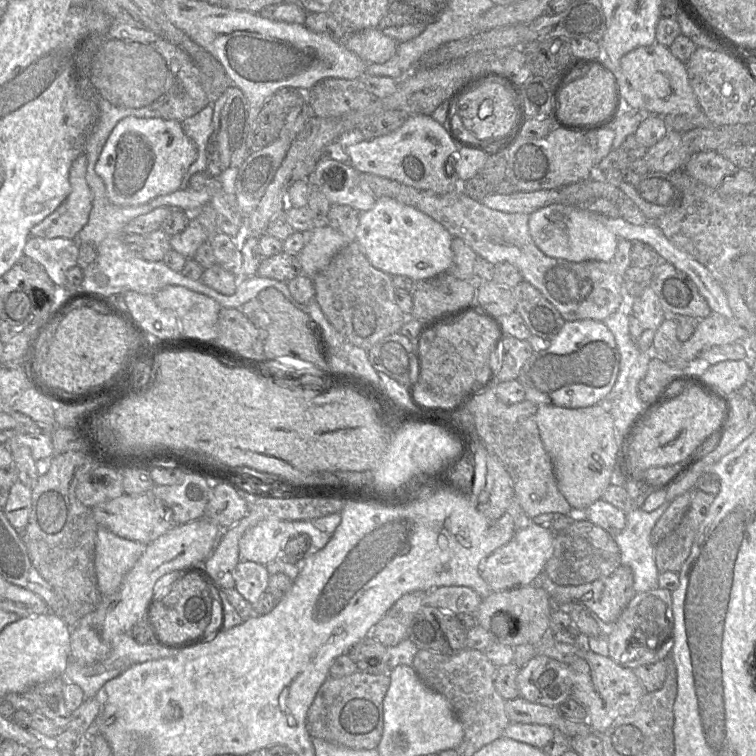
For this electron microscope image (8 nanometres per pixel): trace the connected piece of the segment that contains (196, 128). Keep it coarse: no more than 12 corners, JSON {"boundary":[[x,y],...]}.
{"boundary":[[213,105],[181,123],[197,149],[181,189],[193,174],[206,171],[206,144],[214,132]]}

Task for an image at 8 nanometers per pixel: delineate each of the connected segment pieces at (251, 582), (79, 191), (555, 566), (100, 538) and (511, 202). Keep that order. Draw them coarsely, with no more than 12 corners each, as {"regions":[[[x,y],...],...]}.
{"regions":[[[240,561],[235,589],[252,605],[267,590],[265,565]],[[82,153],[70,167],[68,197],[31,236],[76,239],[93,193]],[[589,520],[554,532],[544,573],[577,586],[621,565],[614,538]],[[98,527],[94,566],[102,596],[119,591],[145,544]],[[557,190],[491,193],[481,203],[505,213],[530,215],[561,203]]]}

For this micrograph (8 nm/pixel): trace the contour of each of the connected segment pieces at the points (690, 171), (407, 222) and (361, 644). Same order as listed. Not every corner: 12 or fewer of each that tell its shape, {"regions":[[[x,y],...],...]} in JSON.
{"regions":[[[717,150],[692,154],[683,171],[717,189],[738,168]],[[379,197],[355,240],[376,269],[424,282],[449,271],[452,239]],[[371,635],[347,652],[358,671],[389,674],[387,647]]]}

